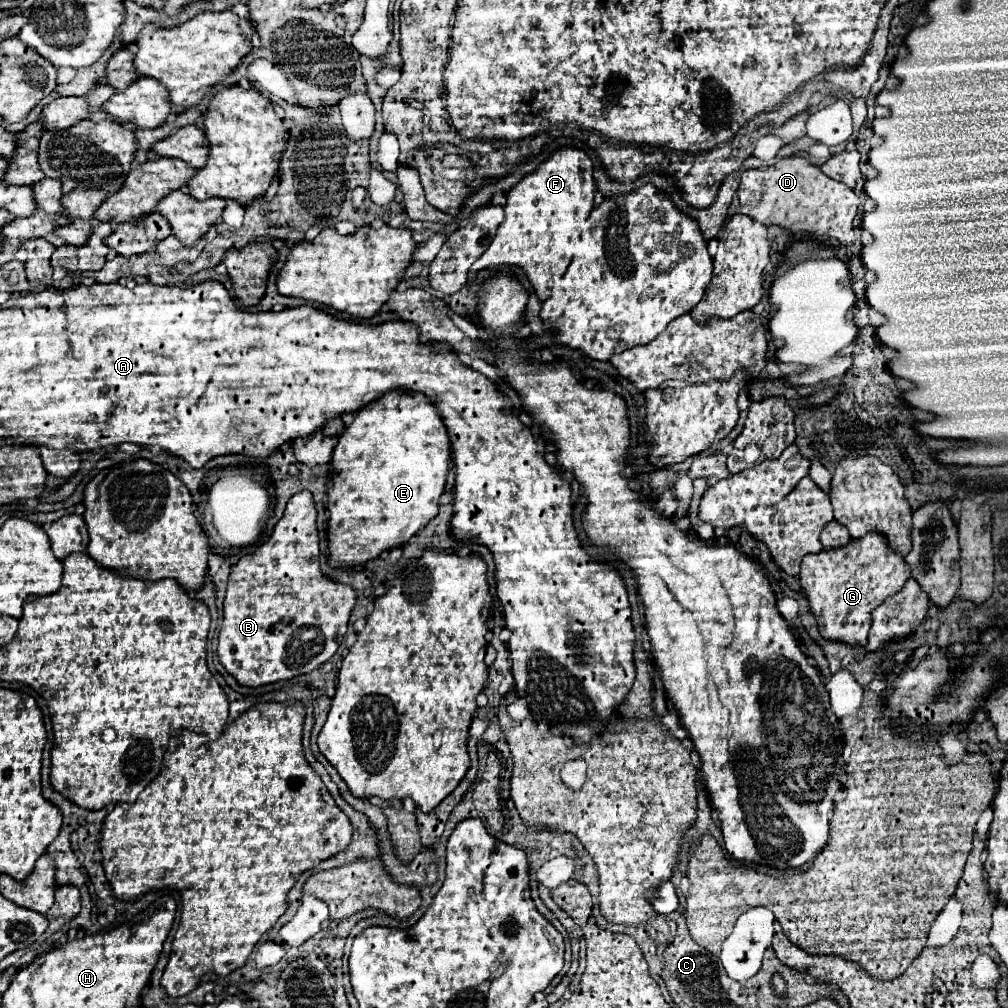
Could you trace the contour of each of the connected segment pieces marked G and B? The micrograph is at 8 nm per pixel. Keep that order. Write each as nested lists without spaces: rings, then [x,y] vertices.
[[[868,532],[868,536],[852,540],[844,548],[804,556],[798,576],[804,594],[810,600],[820,634],[828,640],[840,640],[846,644],[866,644],[872,610],[904,586],[910,578],[910,568],[900,552],[888,546],[888,538],[882,532]]]
[[[302,490],[288,500],[284,516],[274,526],[272,536],[262,546],[258,546],[256,552],[242,556],[238,564],[232,566],[224,600],[224,622],[218,634],[218,658],[226,672],[244,686],[262,686],[308,674],[330,660],[338,650],[346,634],[354,604],[356,590],[348,584],[334,582],[332,578],[324,576],[320,568],[316,506],[312,494]]]

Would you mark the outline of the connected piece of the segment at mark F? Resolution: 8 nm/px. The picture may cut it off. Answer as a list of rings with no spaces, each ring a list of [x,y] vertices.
[[[562,146],[552,152],[534,172],[526,174],[516,186],[512,186],[506,196],[504,222],[498,226],[488,250],[472,264],[468,282],[482,268],[514,264],[526,272],[538,298],[546,300],[580,248],[586,218],[594,206],[596,182],[592,174],[592,160],[582,148]]]

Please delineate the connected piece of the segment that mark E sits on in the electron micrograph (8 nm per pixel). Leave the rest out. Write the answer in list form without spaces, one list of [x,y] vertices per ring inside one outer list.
[[[392,390],[380,400],[366,404],[356,412],[354,422],[342,432],[332,460],[328,478],[328,550],[334,566],[364,564],[384,550],[406,544],[436,514],[440,496],[446,486],[448,460],[452,444],[446,426],[430,400],[420,392]]]

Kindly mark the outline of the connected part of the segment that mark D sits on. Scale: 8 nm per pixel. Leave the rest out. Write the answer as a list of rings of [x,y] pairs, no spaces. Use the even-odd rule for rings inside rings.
[[[786,156],[768,168],[744,170],[740,176],[738,198],[740,212],[764,226],[778,224],[792,232],[816,232],[836,238],[842,244],[852,244],[856,240],[852,222],[858,212],[858,198],[854,190],[830,176],[824,176],[818,166],[810,164],[802,156]]]

